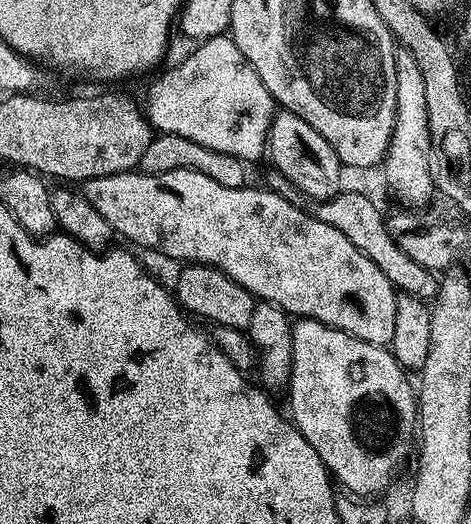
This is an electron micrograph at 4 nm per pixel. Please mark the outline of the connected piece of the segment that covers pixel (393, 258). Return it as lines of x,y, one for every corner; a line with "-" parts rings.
347,191
336,193
329,201
317,204
314,215
320,222
330,223
334,231
342,231
342,235
346,235
346,239
350,239
350,243
354,243
354,247
358,247
358,251
362,251
362,255
366,255
370,263
374,263
374,267
378,267
378,271
390,279
393,289
406,292
411,297
435,298
438,292
437,274
422,263
414,263
414,259
410,259
410,255
398,247
388,230
385,214
380,214
379,207
366,194

